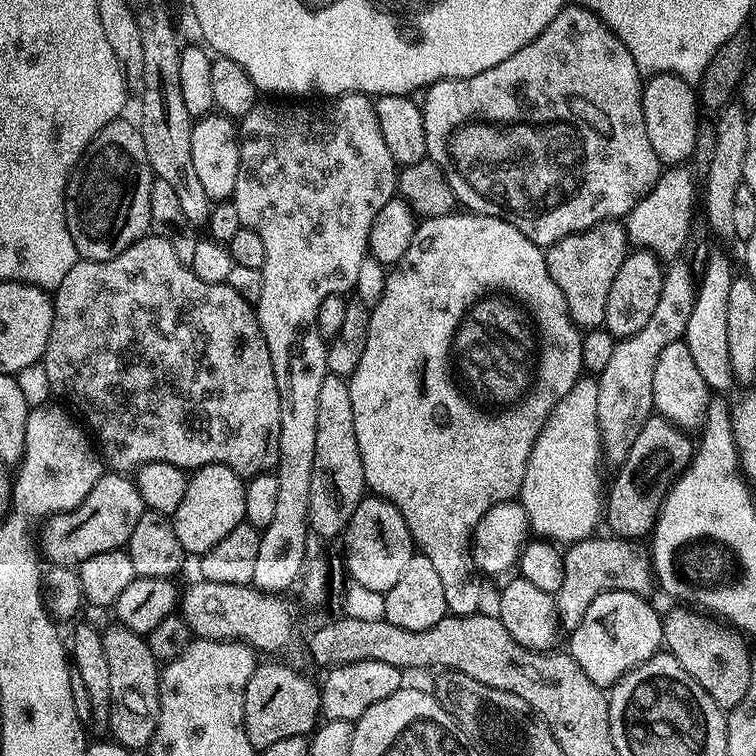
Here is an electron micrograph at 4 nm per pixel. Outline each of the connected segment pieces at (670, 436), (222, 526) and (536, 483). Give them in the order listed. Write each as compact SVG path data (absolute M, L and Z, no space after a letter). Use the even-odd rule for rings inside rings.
M653 414L642 426L638 438L634 438L634 446L630 446L630 454L626 462L615 469L616 481L612 489L606 492L606 524L607 531L617 538L639 541L639 536L647 537L652 529L656 527L656 520L668 496L668 491L676 483L676 477L681 476L684 469L692 462L694 455L694 440L691 440L687 431L681 430L670 423L664 416Z
M208 464L205 468L197 468L188 476L186 494L182 494L182 502L178 502L178 510L171 517L174 530L178 534L178 542L182 542L185 553L199 558L209 552L234 526L245 523L246 494L245 481L234 470L221 464Z
M581 378L548 415L548 421L542 426L530 450L526 474L522 478L518 500L528 515L529 529L537 537L567 546L576 543L577 540L586 540L597 531L596 523L599 520L601 523L602 520L602 488L600 492L600 474L596 467L601 467L601 464L598 383L592 378Z

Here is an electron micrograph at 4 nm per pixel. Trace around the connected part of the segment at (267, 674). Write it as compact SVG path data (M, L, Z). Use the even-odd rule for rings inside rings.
M257 663L244 691L244 729L246 738L250 738L250 746L263 750L274 746L281 738L308 736L321 716L317 681L307 680L302 673L284 664Z

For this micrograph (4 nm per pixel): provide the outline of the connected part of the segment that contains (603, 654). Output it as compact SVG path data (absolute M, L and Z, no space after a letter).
M629 592L598 594L598 598L590 602L586 614L582 614L582 622L578 622L578 626L571 629L572 641L568 644L569 649L567 648L572 660L578 662L578 666L582 666L590 682L594 682L602 689L611 689L612 685L617 684L632 668L637 668L639 664L661 651L664 642L664 621L661 613L659 611L656 613L648 603L645 597Z

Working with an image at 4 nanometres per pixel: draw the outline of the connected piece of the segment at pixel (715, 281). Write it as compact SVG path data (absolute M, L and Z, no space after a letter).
M716 252L708 260L704 274L699 277L694 310L690 312L690 322L686 324L682 343L694 357L694 364L702 373L709 389L717 393L727 393L728 387L733 387L732 371L730 370L730 349L726 335L726 305L730 295L730 282L734 279L731 264L723 254Z

